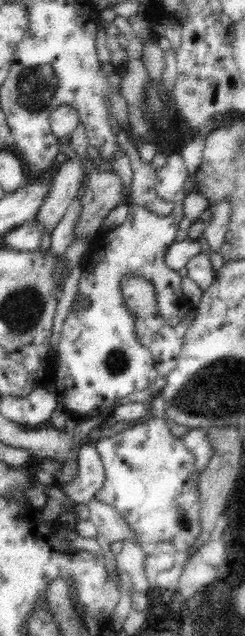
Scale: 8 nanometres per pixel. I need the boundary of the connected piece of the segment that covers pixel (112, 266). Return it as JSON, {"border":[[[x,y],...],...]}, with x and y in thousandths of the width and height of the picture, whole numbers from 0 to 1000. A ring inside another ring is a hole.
{"border":[[[739,241],[698,242],[682,247],[673,259],[641,267],[637,302],[661,316],[706,322],[702,335],[665,340],[608,333],[584,325],[539,324],[527,327],[527,340],[506,352],[490,352],[482,358],[449,360],[433,368],[408,358],[404,365],[367,377],[367,393],[335,418],[343,428],[335,428],[314,458],[314,465],[355,469],[363,480],[347,486],[310,486],[294,481],[282,487],[278,497],[253,509],[253,519],[245,519],[241,544],[229,553],[237,560],[216,563],[220,577],[212,580],[237,634],[253,635],[278,651],[318,653],[327,660],[376,657],[396,651],[433,651],[441,646],[461,651],[457,642],[461,645],[473,642],[465,638],[482,635],[490,626],[559,613],[612,610],[620,604],[637,604],[637,597],[653,591],[629,575],[620,557],[547,527],[547,495],[522,486],[522,480],[506,478],[510,462],[494,459],[494,439],[539,432],[580,436],[620,445],[637,454],[633,475],[641,475],[645,492],[665,497],[678,509],[743,503],[763,491],[792,483],[767,465],[743,461],[743,434],[722,426],[686,421],[669,412],[678,393],[694,384],[718,381],[718,368],[751,341],[751,286],[767,277],[771,270]]]}

